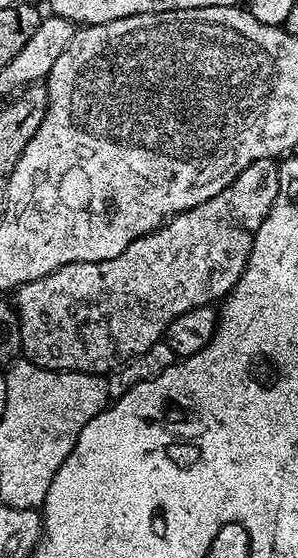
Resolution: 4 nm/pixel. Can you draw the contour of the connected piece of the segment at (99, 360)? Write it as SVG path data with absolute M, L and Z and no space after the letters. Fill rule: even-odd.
M272 158L256 160L252 164L248 164L248 168L244 168L244 172L240 172L240 176L236 176L236 180L232 180L232 184L228 188L224 188L224 192L216 192L216 196L212 196L212 200L204 200L204 204L196 204L196 208L188 208L184 212L180 212L176 217L165 222L160 229L145 234L140 240L128 244L128 248L124 248L124 252L120 252L120 256L116 256L112 260L68 264L40 280L19 286L16 291L16 309L20 320L23 355L29 361L35 362L37 366L43 366L49 370L75 370L85 374L106 376L117 370L118 367L125 366L137 354L148 352L152 348L152 344L163 341L166 329L170 327L172 320L176 320L176 316L201 306L221 303L226 295L234 289L248 264L248 256L252 252L256 232L260 232L260 224L264 224L268 212L274 206L279 188L278 162Z

